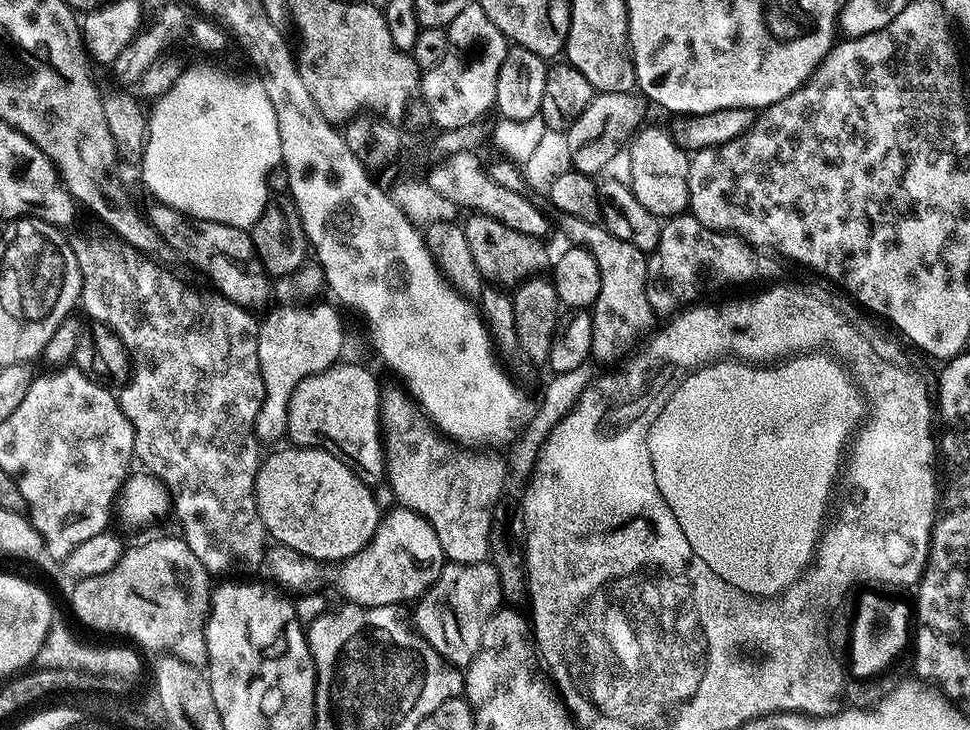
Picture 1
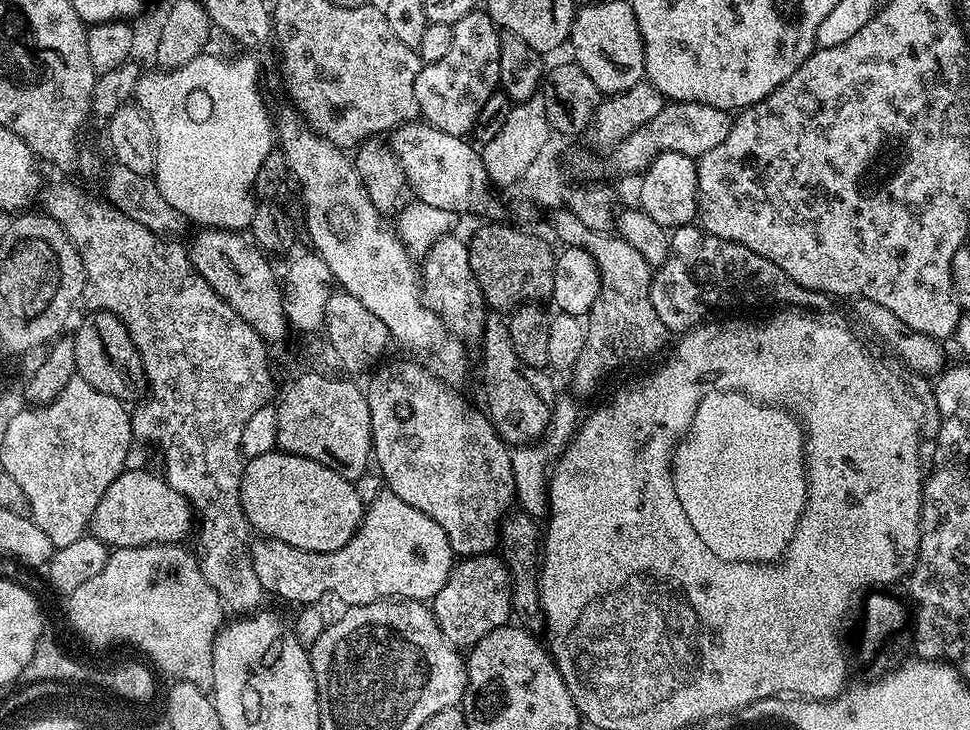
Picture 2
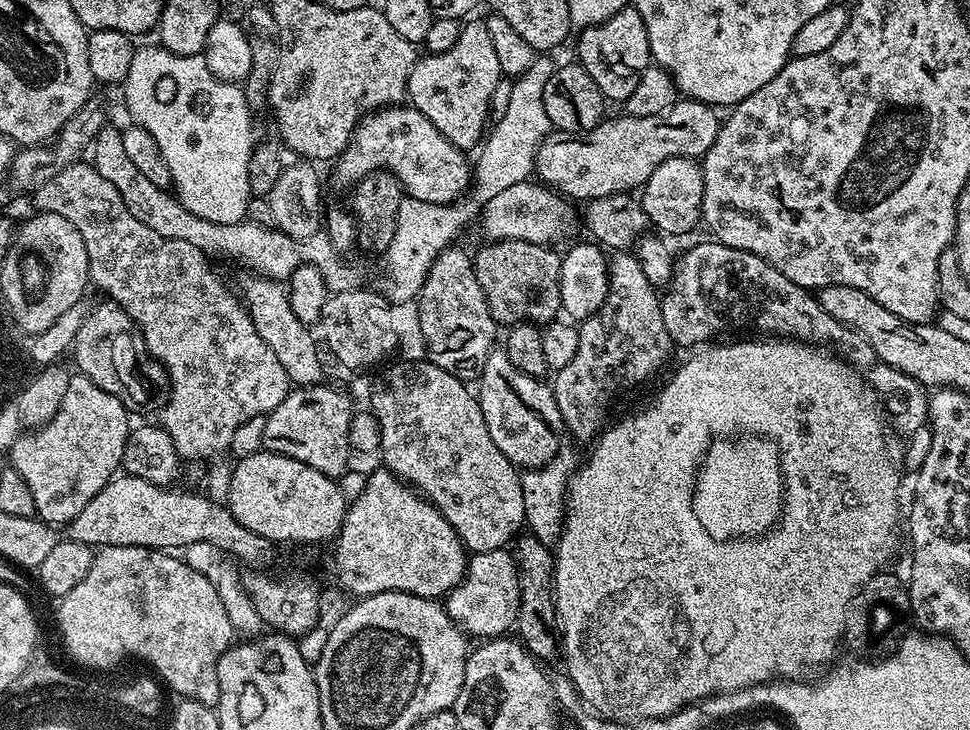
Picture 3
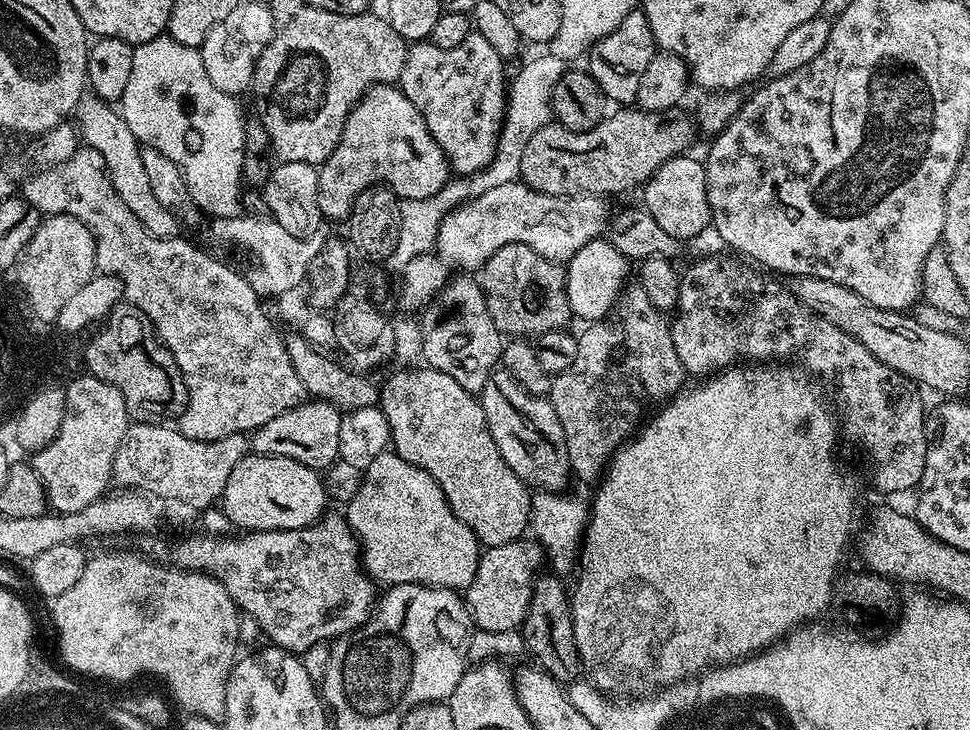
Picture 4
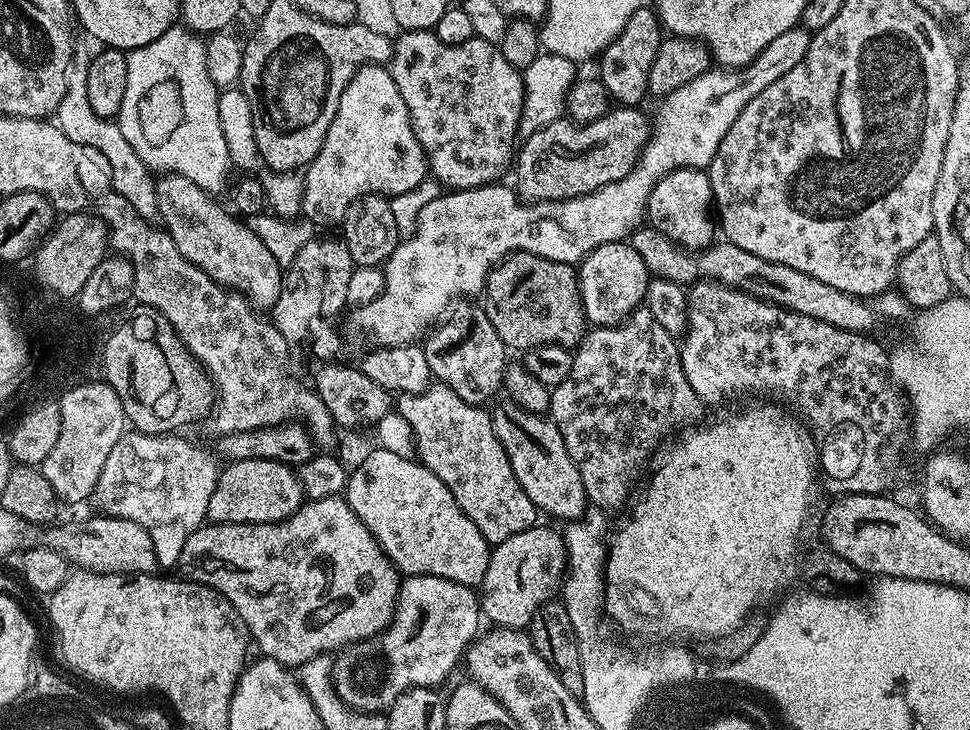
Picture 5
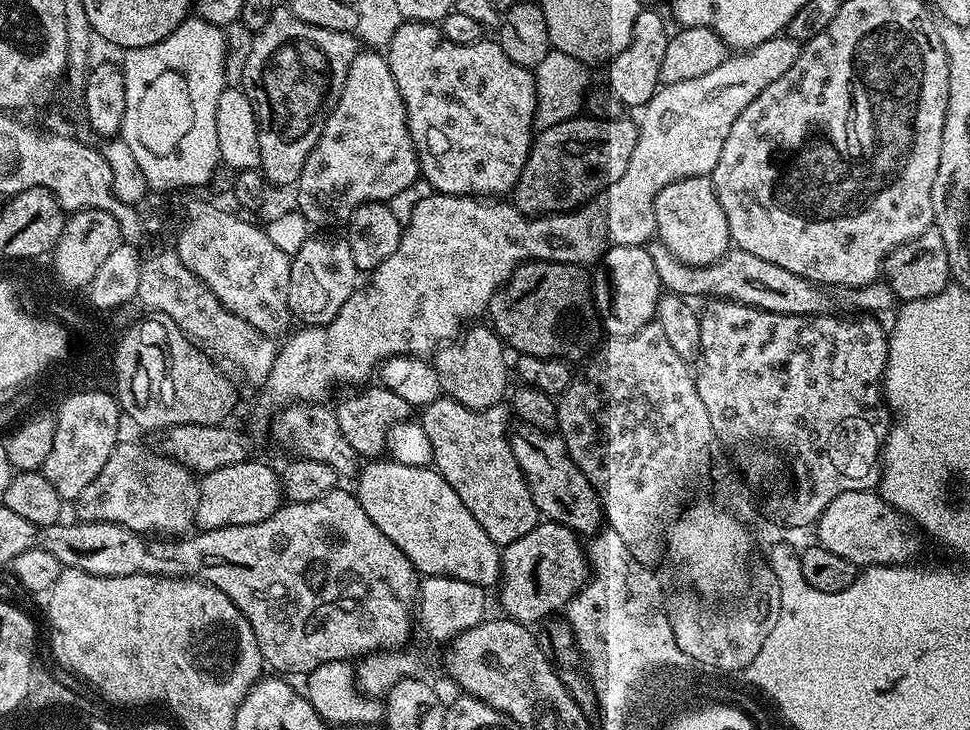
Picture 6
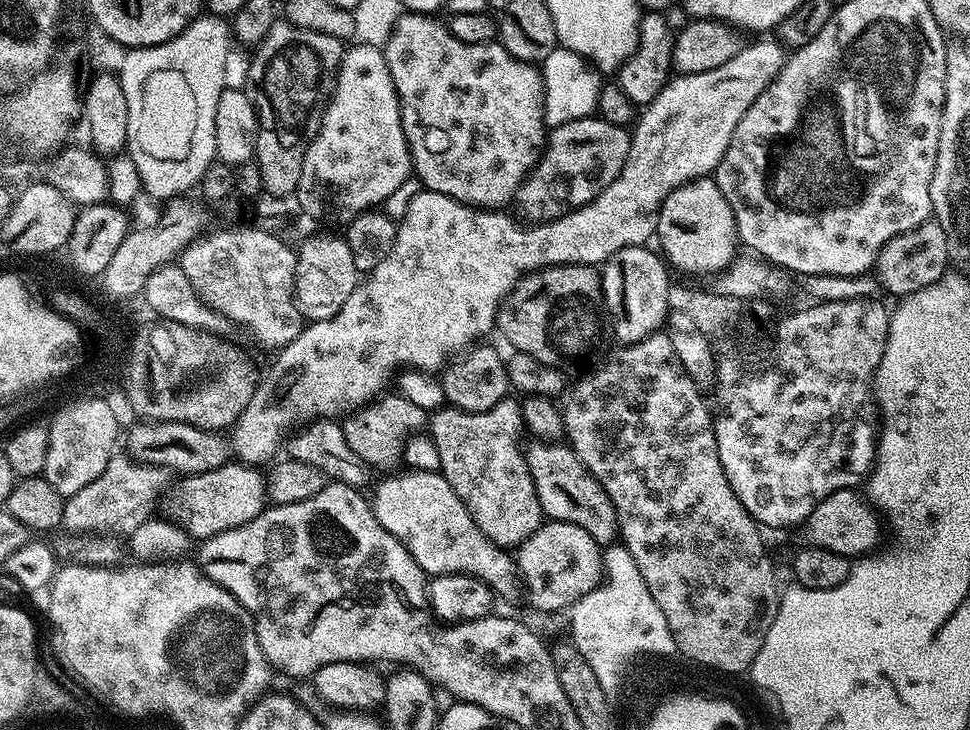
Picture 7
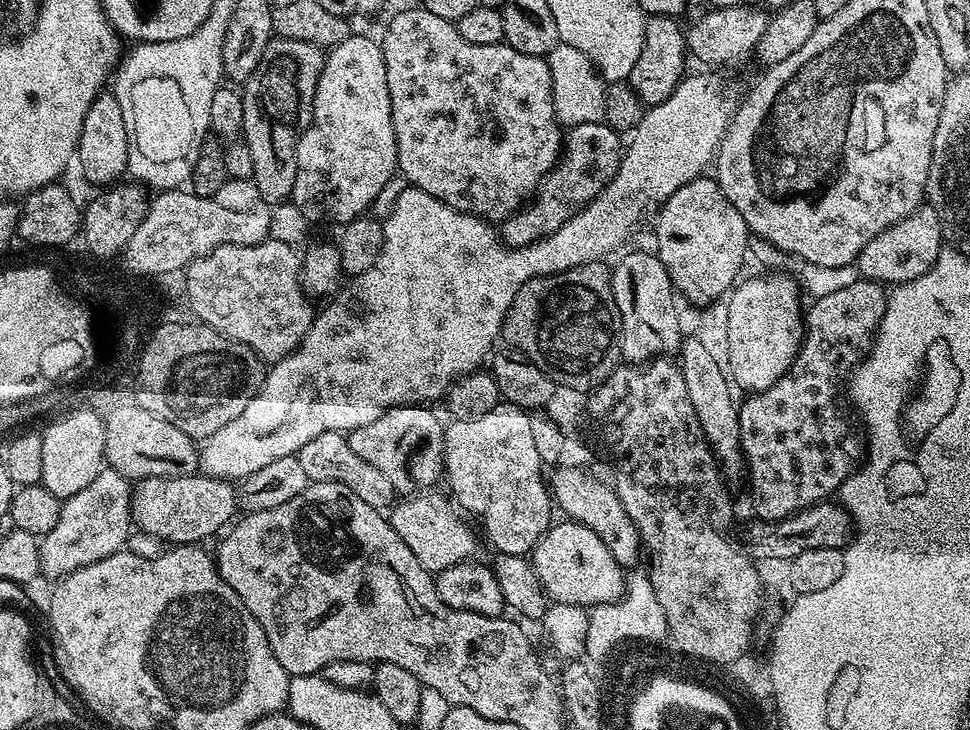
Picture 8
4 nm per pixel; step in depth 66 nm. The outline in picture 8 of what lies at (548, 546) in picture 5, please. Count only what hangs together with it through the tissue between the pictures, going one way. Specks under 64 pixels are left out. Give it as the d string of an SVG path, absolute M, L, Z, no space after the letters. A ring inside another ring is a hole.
M567 518L553 523L542 534L530 553L532 571L549 601L570 603L588 610L604 603L614 603L625 593L625 569L610 554L606 542L586 526Z

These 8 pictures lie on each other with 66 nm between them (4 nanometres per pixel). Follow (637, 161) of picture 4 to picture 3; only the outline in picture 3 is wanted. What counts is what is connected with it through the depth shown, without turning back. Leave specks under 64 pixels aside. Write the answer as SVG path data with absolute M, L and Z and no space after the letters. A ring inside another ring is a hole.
M687 98L677 99L675 104L658 114L629 116L620 114L620 117L605 119L590 132L571 134L551 131L539 146L536 152L533 169L537 179L558 194L573 201L587 202L600 197L608 197L612 193L632 192L641 189L645 182L666 162L666 158L685 156L691 160L703 158L714 146L722 123L717 109L711 104L704 104L701 100Z

